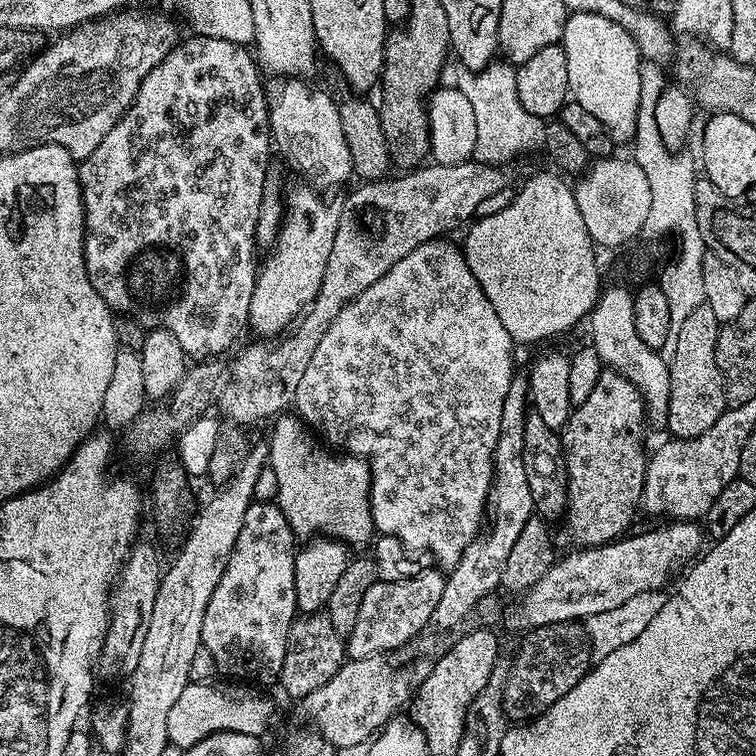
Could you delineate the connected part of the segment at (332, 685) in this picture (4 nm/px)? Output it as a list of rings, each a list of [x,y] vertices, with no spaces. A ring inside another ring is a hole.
[[[384,656],[349,659],[326,686],[318,686],[318,690],[303,697],[305,710],[316,716],[315,727],[319,734],[336,750],[367,745],[399,713],[396,711],[409,703],[414,689],[430,671],[427,663],[416,664],[413,668],[395,668],[386,661]]]

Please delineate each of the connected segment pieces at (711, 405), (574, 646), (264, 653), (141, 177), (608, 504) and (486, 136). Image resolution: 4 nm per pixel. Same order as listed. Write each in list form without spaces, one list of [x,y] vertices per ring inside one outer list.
[[[706,303],[700,304],[698,310],[693,310],[682,322],[682,330],[678,330],[678,347],[674,350],[674,358],[668,361],[670,370],[670,402],[668,403],[667,431],[677,440],[689,440],[698,434],[706,434],[714,422],[723,414],[726,407],[724,399],[724,379],[716,361],[716,347],[718,334],[722,325],[718,318],[714,318],[714,310]]]
[[[575,620],[544,624],[523,634],[524,641],[517,646],[516,657],[507,665],[508,677],[502,690],[501,706],[512,722],[531,722],[550,710],[566,690],[576,685],[594,660],[585,625]]]
[[[254,502],[246,510],[242,530],[228,556],[226,570],[222,570],[222,578],[218,578],[218,584],[214,586],[214,594],[210,594],[210,604],[206,606],[206,618],[202,618],[200,643],[210,650],[221,677],[252,686],[275,685],[279,681],[292,621],[298,616],[294,598],[294,558],[297,551],[297,537],[293,536],[290,522],[286,522],[286,514],[282,514],[279,504]]]
[[[197,34],[190,36],[189,40],[181,39],[176,47],[170,50],[170,54],[166,54],[166,58],[162,58],[162,62],[158,62],[158,66],[154,66],[150,70],[150,74],[146,74],[146,78],[140,83],[140,89],[134,98],[134,102],[126,110],[124,117],[116,123],[114,130],[110,130],[110,134],[106,134],[106,138],[102,138],[102,143],[98,146],[98,150],[94,150],[94,154],[90,154],[85,160],[79,161],[80,190],[82,192],[82,202],[84,203],[84,261],[86,262],[86,274],[94,286],[94,290],[98,290],[98,294],[108,303],[113,313],[121,316],[131,316],[137,323],[143,325],[144,328],[148,330],[153,328],[165,328],[166,330],[170,330],[170,334],[174,334],[174,338],[178,338],[178,343],[181,344],[185,356],[189,358],[212,358],[208,356],[222,355],[243,332],[245,334],[248,328],[251,296],[254,294],[257,276],[256,264],[252,262],[252,255],[255,254],[256,247],[258,247],[256,223],[258,222],[258,214],[262,206],[262,198],[264,197],[264,183],[268,181],[270,175],[270,169],[268,169],[268,144],[270,148],[268,106],[270,100],[266,92],[264,96],[264,84],[260,81],[262,72],[258,67],[258,61],[255,55],[253,55],[245,45],[235,44],[223,38],[206,37]]]
[[[605,370],[598,378],[598,383],[595,384],[590,398],[586,398],[586,402],[573,407],[572,412],[568,416],[568,421],[564,423],[562,429],[564,457],[566,458],[566,470],[568,471],[568,511],[566,513],[566,521],[568,520],[568,536],[576,543],[573,545],[595,548],[598,544],[611,544],[612,541],[621,539],[629,531],[628,526],[636,516],[636,508],[638,512],[644,499],[644,475],[648,469],[648,456],[646,455],[646,451],[644,452],[643,444],[644,428],[646,429],[646,413],[642,394],[620,372]]]
[[[493,62],[477,72],[460,70],[454,86],[459,92],[466,94],[470,107],[474,110],[478,134],[472,154],[476,162],[508,166],[515,156],[532,152],[543,145],[545,121],[530,114],[530,110],[526,110],[526,106],[518,102],[516,68],[511,63]]]

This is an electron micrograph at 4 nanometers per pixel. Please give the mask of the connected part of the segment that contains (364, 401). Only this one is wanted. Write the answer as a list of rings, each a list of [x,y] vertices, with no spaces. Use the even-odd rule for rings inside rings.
[[[439,238],[430,240],[418,246],[416,250],[412,250],[404,258],[394,263],[382,278],[374,282],[368,289],[362,291],[348,302],[341,310],[337,317],[330,322],[329,329],[322,335],[322,340],[315,347],[314,354],[311,355],[310,363],[307,364],[307,369],[303,372],[302,382],[298,383],[296,399],[294,401],[295,415],[299,416],[313,433],[319,434],[329,445],[335,446],[337,449],[343,450],[345,453],[353,456],[362,456],[367,459],[368,466],[372,470],[372,527],[379,535],[393,536],[398,538],[409,550],[415,550],[417,553],[425,554],[429,552],[435,563],[441,569],[451,570],[458,561],[462,558],[462,554],[466,550],[466,546],[470,546],[470,542],[474,537],[479,536],[482,531],[482,525],[486,520],[486,505],[488,503],[488,495],[492,489],[492,471],[494,470],[494,446],[498,446],[498,434],[502,426],[502,402],[506,402],[506,390],[510,390],[510,382],[514,375],[512,369],[512,348],[514,342],[510,338],[510,334],[506,334],[506,326],[502,326],[502,318],[498,318],[498,314],[494,314],[494,306],[490,306],[490,298],[486,298],[486,294],[482,290],[482,286],[478,286],[478,278],[474,278],[474,274],[470,274],[470,266],[466,262],[464,253],[459,243],[451,244],[448,238]]]

